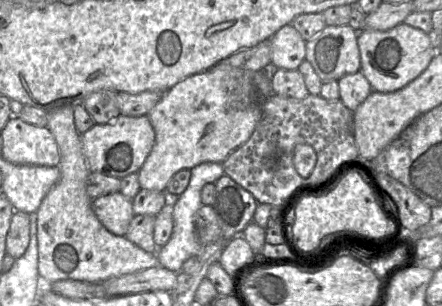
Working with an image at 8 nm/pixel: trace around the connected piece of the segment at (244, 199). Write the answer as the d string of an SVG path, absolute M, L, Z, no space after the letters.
M224 174L216 182L214 209L218 215L219 225L224 240L242 235L253 217L258 205L254 196Z

